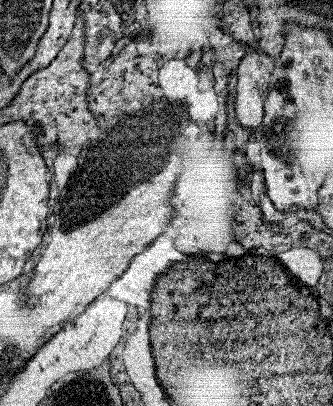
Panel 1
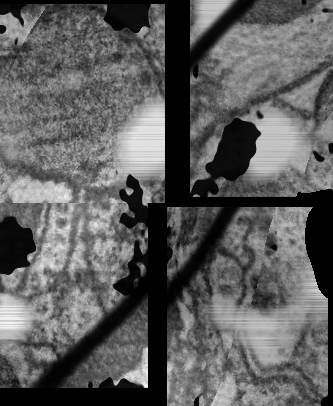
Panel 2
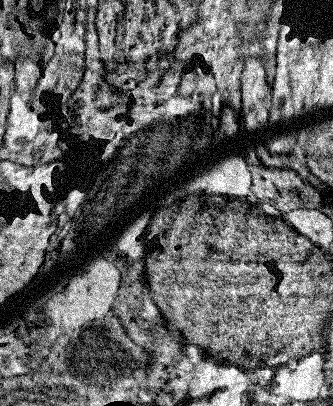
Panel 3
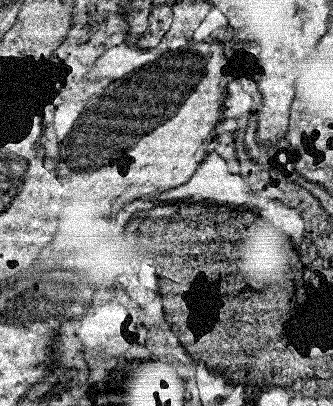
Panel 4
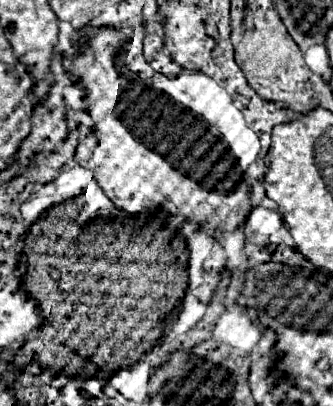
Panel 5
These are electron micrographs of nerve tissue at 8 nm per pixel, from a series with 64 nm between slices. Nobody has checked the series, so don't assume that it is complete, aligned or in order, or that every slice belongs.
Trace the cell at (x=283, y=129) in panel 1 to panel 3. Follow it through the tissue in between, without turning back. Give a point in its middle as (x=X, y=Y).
(x=307, y=76)

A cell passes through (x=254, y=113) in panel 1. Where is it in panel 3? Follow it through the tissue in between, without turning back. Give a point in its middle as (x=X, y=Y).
(x=257, y=102)

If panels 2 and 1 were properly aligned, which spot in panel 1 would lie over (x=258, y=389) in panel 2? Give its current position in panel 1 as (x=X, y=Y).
(x=271, y=221)

